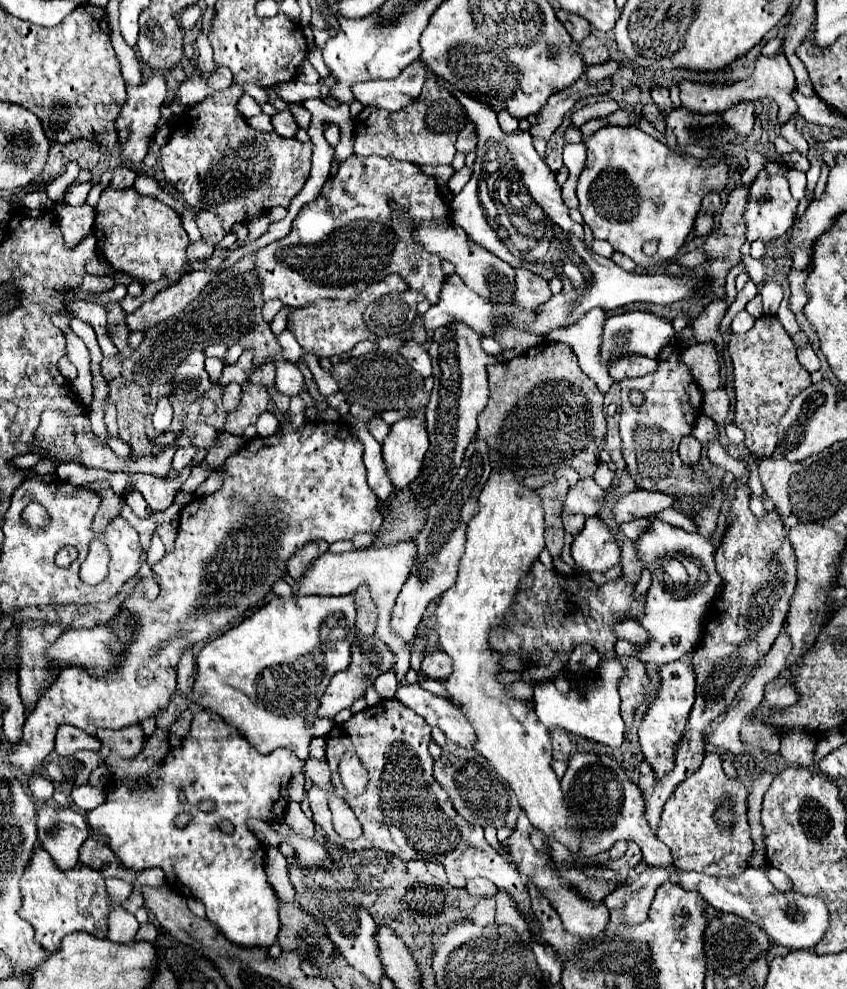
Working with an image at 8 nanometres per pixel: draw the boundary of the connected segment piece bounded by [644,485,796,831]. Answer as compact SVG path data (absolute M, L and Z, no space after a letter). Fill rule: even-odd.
M740 485L734 493L732 503L730 503L728 529L722 537L722 545L714 553L716 569L718 569L718 575L722 577L722 589L720 589L718 599L712 603L712 609L708 613L708 621L706 621L706 627L704 627L704 637L702 637L702 641L700 641L700 645L698 645L698 649L694 651L694 657L692 657L692 665L694 665L694 673L696 673L696 703L694 703L690 719L688 719L688 729L684 733L684 743L680 743L680 749L676 751L676 767L666 777L656 779L652 793L644 793L646 819L652 825L652 831L658 829L662 807L664 807L666 799L674 793L676 785L680 781L684 781L686 777L690 777L702 765L704 755L706 755L706 751L704 751L704 731L706 731L706 727L714 719L722 717L728 711L728 707L738 699L746 679L750 677L754 667L760 663L760 659L774 645L778 633L784 627L784 619L786 619L790 599L792 599L792 593L794 593L794 587L796 587L796 555L794 555L792 543L790 543L790 539L784 531L780 513L776 509L772 509L772 511L766 511L764 517L756 517L748 509L748 499L750 499L750 487Z

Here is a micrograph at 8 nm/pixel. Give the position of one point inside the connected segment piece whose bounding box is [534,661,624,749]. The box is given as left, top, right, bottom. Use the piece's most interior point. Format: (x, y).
(595, 714)

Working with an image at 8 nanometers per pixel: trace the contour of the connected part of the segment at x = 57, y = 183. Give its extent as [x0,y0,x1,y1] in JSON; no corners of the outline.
[46,161,80,201]

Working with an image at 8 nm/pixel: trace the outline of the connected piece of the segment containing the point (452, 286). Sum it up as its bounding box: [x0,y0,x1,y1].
[422,275,544,351]

